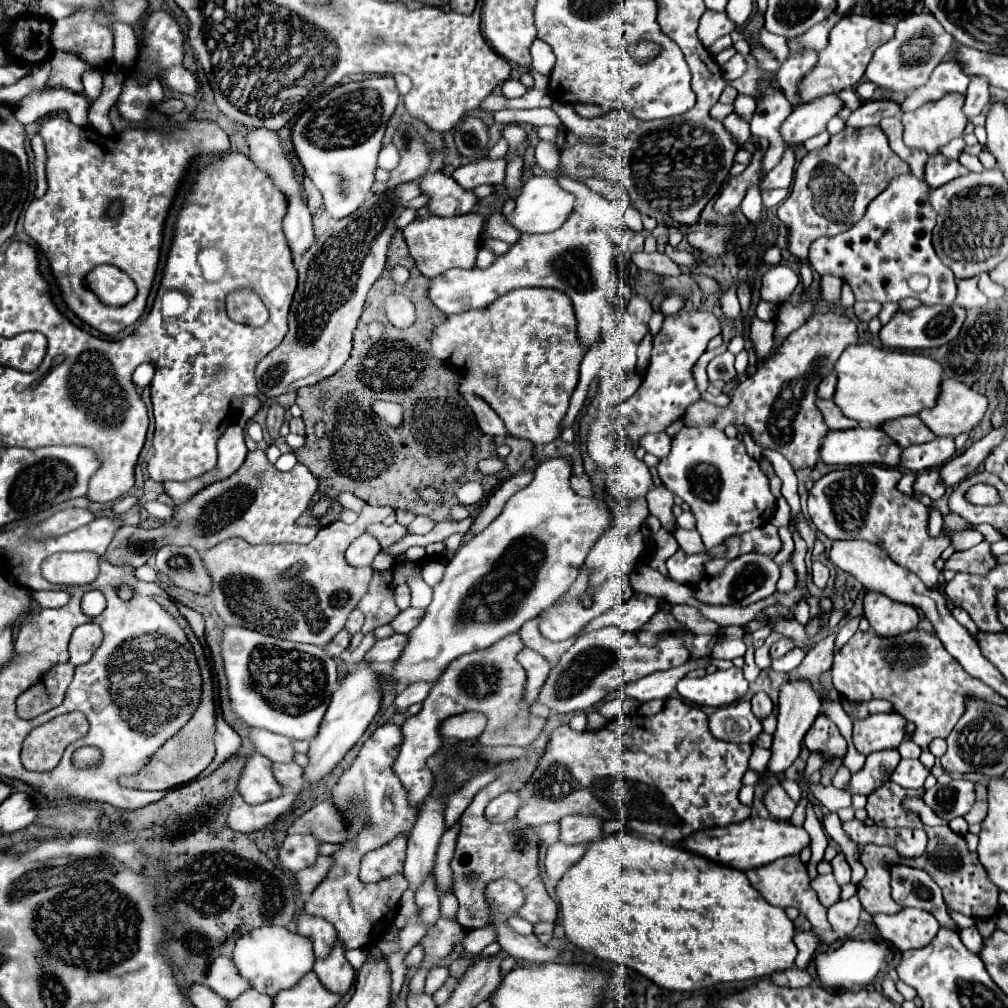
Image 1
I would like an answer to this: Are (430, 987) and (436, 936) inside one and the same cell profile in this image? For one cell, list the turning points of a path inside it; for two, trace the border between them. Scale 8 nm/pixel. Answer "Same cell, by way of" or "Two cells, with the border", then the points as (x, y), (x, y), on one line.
Two cells, with the border (424, 991), (424, 983), (427, 974), (429, 973), (429, 970), (432, 970), (436, 965), (445, 964)

